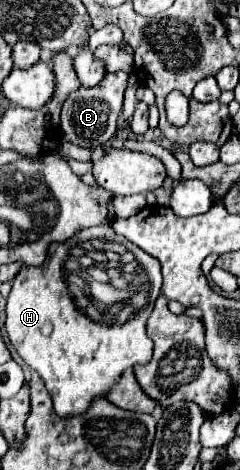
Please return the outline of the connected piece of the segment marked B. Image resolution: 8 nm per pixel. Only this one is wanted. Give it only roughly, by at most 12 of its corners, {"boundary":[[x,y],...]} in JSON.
{"boundary":[[128,74],[70,92],[62,136],[98,148],[116,132]]}

